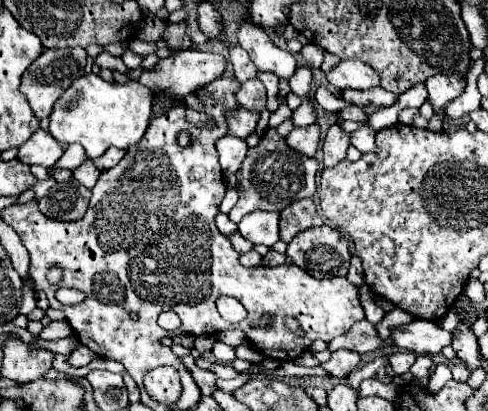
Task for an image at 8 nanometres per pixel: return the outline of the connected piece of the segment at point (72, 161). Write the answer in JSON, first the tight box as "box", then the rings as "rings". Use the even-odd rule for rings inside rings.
{"box":[54,144,88,170],"rings":[[[76,144],[76,148],[68,148],[64,152],[64,156],[58,160],[58,166],[54,166],[54,168],[70,168],[72,170],[72,168],[80,166],[86,158],[88,156],[86,156],[84,148],[80,148],[80,144]]]}

